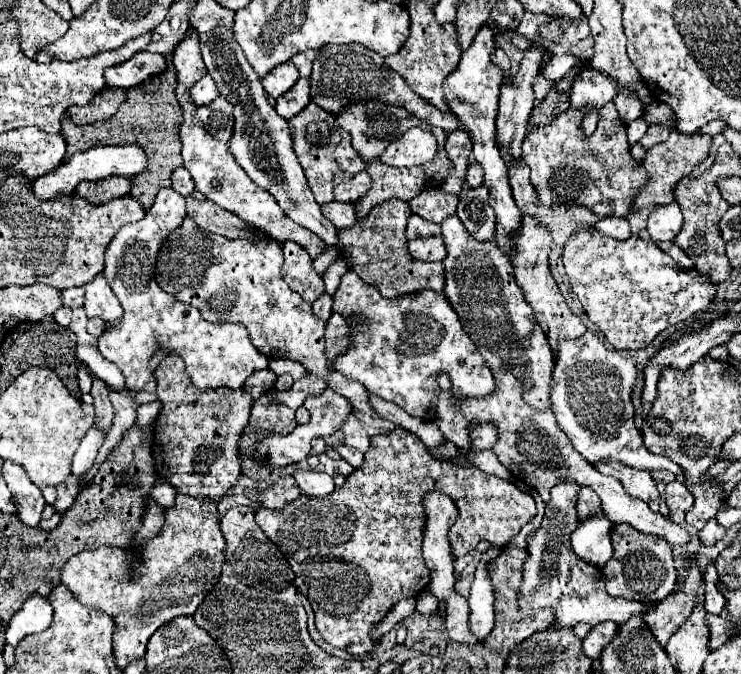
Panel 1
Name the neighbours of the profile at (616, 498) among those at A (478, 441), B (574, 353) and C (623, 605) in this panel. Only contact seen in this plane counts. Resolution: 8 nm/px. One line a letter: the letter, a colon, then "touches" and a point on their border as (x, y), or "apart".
A: touches (483, 422)
B: touches (558, 422)
C: touches (562, 481)

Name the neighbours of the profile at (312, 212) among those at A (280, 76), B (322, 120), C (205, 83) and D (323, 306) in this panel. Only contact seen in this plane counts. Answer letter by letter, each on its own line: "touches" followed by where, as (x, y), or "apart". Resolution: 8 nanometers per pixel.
A: touches (264, 87)
B: touches (301, 165)
C: touches (214, 83)
D: apart

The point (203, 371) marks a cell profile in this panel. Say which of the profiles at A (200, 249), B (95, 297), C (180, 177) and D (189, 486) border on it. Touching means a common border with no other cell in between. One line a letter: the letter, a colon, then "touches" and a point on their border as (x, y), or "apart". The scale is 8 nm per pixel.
A: touches (197, 307)
B: touches (116, 297)
C: touches (177, 191)
D: touches (189, 377)

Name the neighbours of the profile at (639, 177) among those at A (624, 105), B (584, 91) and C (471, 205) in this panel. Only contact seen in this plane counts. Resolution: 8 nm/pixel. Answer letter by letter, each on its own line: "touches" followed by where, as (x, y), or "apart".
A: touches (618, 113)
B: touches (603, 105)
C: apart

